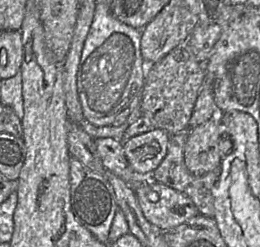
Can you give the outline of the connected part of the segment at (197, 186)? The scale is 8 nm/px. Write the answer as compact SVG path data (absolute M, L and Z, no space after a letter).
M190 130L170 136L167 153L160 165L151 173L151 180L187 195L200 214L213 217L215 213L213 187L221 170L220 166L203 175L194 175L184 162L184 147Z

